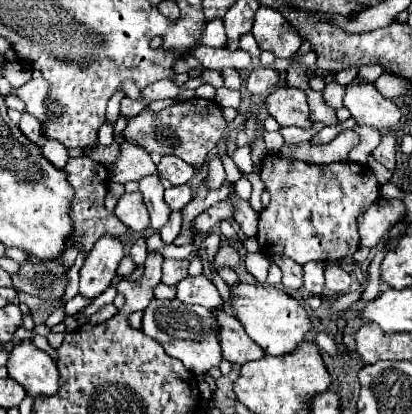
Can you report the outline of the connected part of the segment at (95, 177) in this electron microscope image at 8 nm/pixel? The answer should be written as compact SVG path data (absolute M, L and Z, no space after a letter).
M79 157L79 159L69 159L69 163L65 165L65 171L69 175L69 183L75 189L75 199L73 199L73 229L75 229L75 233L73 233L73 237L69 237L67 245L81 243L81 251L91 251L95 241L105 233L121 237L127 231L127 227L121 221L117 221L117 217L113 213L109 213L103 205L105 195L107 195L107 181L109 181L107 167L101 163L95 163L89 157Z

